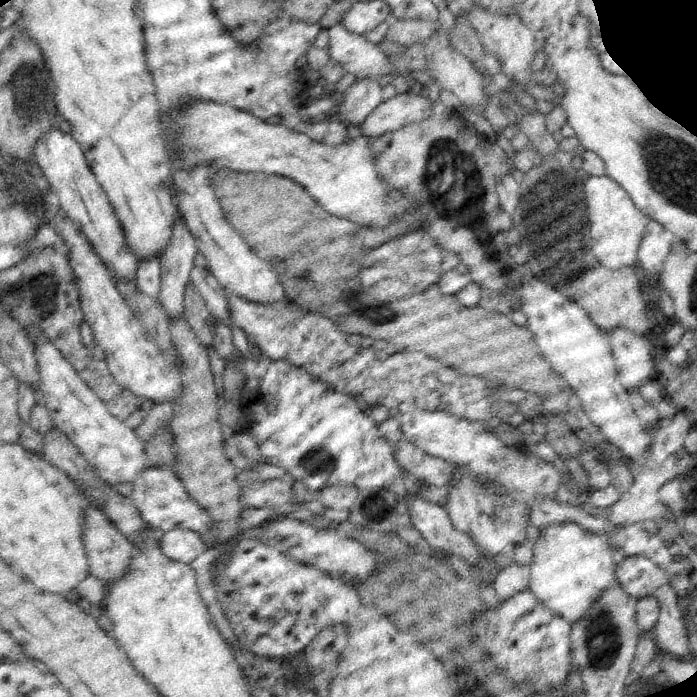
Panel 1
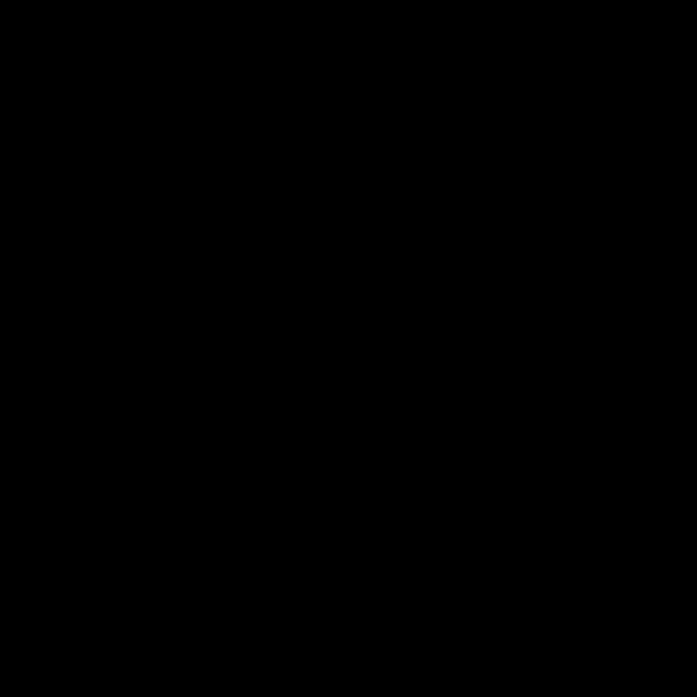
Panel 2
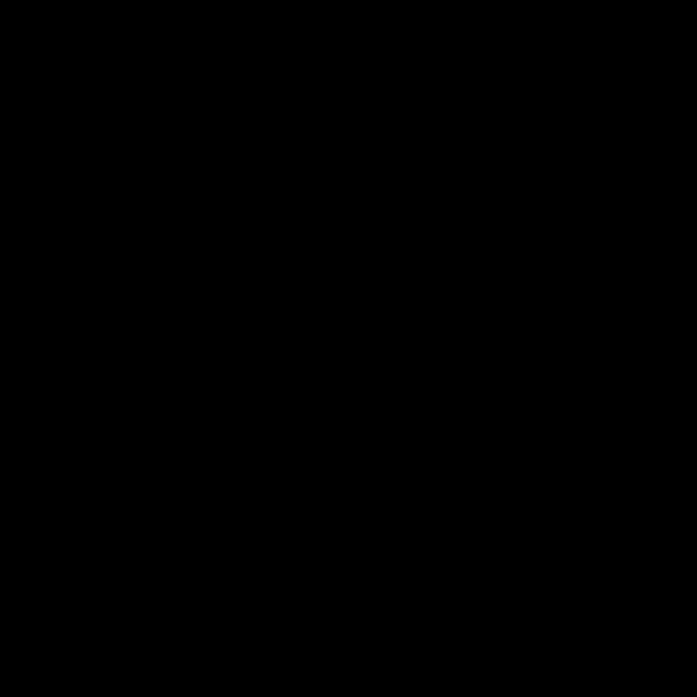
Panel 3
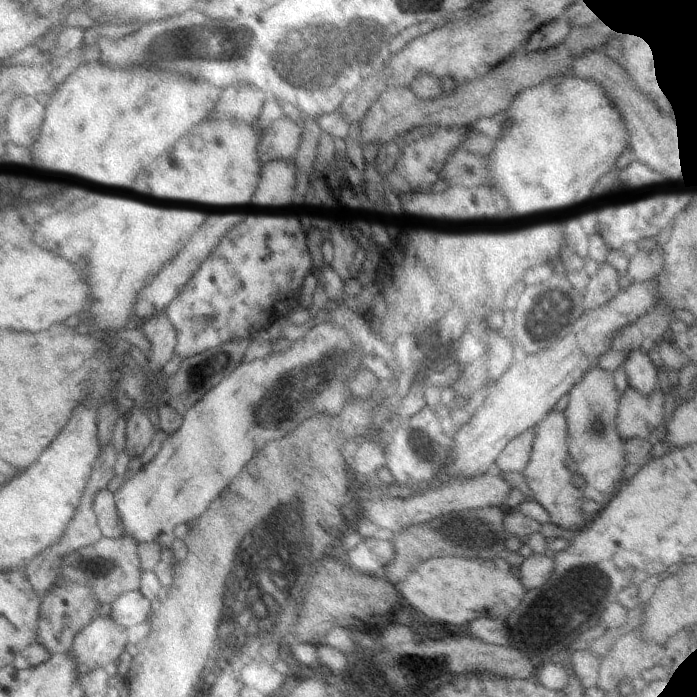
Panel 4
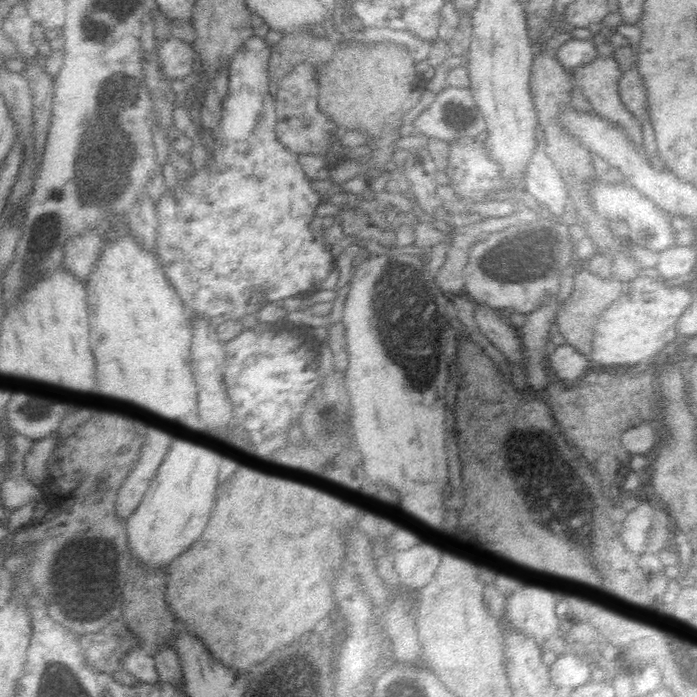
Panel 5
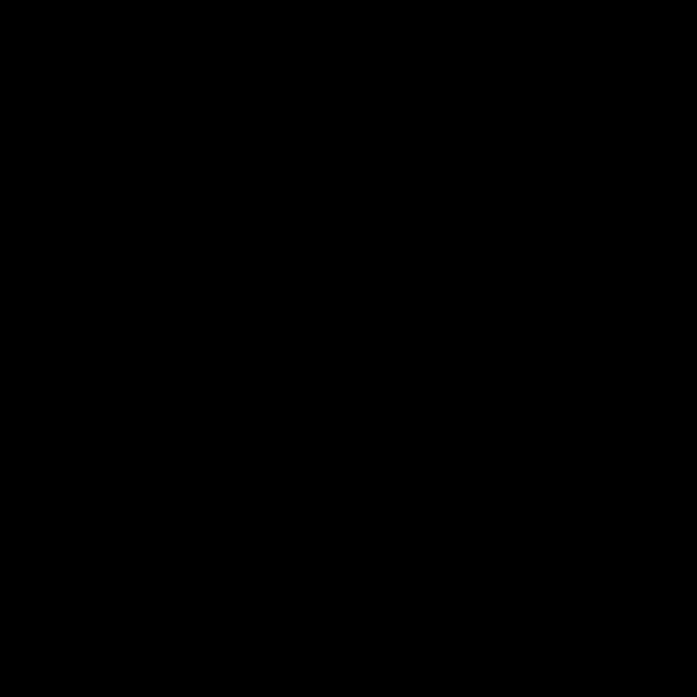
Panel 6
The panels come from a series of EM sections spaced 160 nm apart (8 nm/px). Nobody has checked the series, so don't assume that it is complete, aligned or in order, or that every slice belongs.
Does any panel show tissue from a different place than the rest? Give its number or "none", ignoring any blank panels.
none

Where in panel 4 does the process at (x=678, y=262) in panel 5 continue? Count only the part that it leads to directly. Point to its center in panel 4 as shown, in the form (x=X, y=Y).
(x=536, y=570)

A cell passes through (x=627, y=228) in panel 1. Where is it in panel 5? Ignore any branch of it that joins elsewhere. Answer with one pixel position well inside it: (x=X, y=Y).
(x=641, y=324)

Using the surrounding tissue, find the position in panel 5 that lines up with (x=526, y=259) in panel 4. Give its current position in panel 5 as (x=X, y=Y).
(x=406, y=114)

